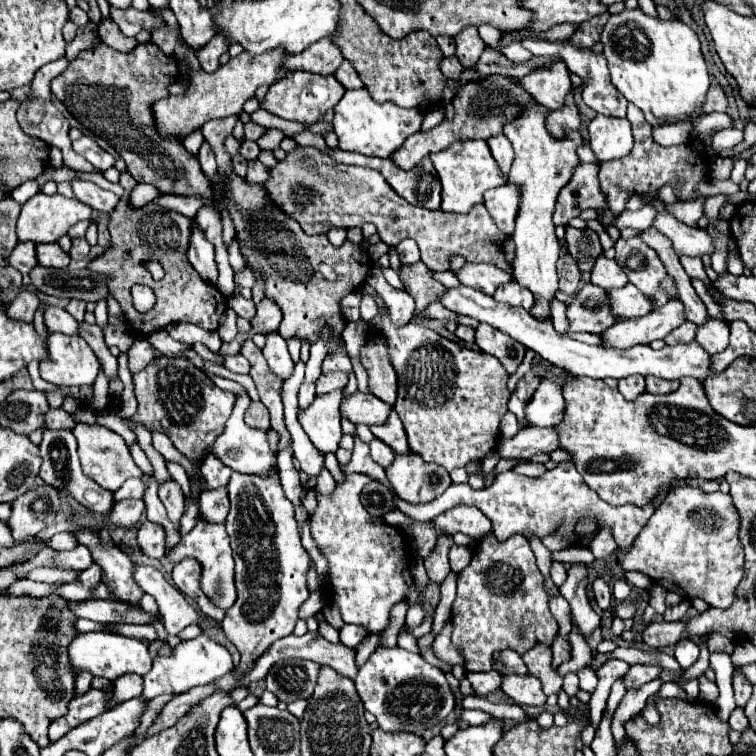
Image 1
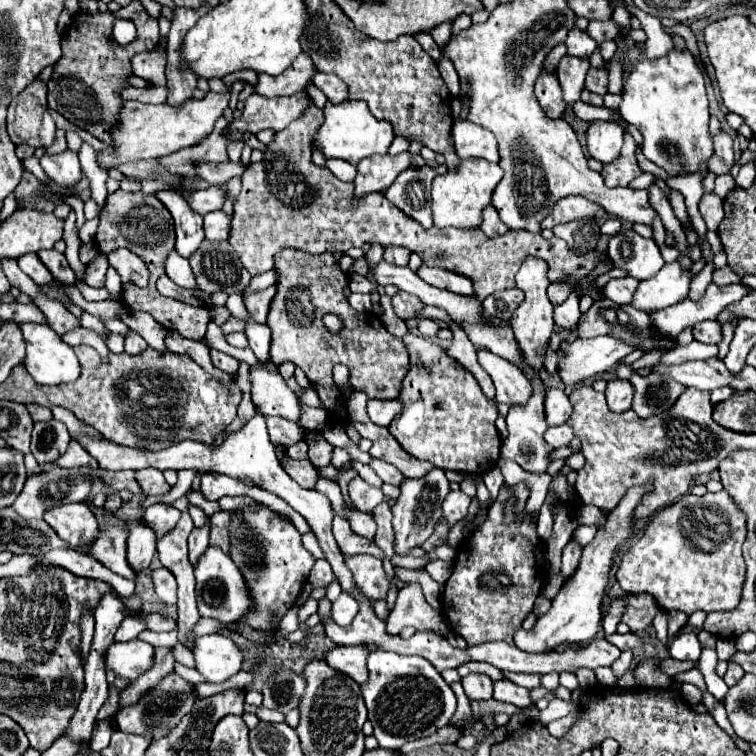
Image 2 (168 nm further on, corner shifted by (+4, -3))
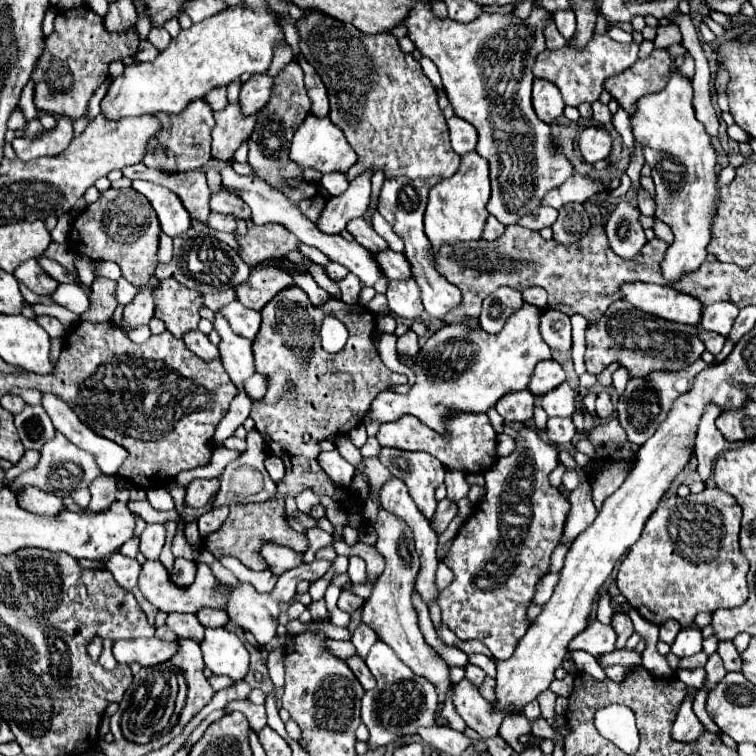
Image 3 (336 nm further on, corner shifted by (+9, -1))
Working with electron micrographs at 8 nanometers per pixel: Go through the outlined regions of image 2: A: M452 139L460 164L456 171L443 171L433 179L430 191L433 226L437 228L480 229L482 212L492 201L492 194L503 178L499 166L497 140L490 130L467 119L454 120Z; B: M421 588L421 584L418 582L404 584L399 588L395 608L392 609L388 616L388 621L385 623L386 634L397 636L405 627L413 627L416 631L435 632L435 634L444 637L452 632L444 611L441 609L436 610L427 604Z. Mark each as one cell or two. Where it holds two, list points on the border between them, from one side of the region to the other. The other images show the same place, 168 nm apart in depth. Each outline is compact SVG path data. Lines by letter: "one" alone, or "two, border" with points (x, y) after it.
A: two, border (460, 160), (468, 157), (481, 157), (497, 163)
B: one

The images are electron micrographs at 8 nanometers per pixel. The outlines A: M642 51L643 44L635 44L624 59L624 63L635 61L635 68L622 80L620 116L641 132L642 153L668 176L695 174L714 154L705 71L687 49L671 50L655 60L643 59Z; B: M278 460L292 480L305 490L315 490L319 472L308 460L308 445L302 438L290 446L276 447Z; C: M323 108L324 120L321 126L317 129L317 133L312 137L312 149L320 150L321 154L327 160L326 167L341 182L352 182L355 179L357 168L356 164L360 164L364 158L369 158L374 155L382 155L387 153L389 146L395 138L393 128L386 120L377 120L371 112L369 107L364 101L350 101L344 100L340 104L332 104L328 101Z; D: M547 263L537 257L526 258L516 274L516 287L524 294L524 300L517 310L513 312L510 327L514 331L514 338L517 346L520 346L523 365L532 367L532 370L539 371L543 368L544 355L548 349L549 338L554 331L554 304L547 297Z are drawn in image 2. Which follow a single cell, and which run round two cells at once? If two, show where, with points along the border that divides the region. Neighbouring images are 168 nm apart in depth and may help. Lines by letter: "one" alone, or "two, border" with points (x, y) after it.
A: one
B: two, border (285, 446), (286, 453), (290, 457), (307, 459)
C: two, border (327, 161), (330, 158), (338, 158), (355, 165)
D: one

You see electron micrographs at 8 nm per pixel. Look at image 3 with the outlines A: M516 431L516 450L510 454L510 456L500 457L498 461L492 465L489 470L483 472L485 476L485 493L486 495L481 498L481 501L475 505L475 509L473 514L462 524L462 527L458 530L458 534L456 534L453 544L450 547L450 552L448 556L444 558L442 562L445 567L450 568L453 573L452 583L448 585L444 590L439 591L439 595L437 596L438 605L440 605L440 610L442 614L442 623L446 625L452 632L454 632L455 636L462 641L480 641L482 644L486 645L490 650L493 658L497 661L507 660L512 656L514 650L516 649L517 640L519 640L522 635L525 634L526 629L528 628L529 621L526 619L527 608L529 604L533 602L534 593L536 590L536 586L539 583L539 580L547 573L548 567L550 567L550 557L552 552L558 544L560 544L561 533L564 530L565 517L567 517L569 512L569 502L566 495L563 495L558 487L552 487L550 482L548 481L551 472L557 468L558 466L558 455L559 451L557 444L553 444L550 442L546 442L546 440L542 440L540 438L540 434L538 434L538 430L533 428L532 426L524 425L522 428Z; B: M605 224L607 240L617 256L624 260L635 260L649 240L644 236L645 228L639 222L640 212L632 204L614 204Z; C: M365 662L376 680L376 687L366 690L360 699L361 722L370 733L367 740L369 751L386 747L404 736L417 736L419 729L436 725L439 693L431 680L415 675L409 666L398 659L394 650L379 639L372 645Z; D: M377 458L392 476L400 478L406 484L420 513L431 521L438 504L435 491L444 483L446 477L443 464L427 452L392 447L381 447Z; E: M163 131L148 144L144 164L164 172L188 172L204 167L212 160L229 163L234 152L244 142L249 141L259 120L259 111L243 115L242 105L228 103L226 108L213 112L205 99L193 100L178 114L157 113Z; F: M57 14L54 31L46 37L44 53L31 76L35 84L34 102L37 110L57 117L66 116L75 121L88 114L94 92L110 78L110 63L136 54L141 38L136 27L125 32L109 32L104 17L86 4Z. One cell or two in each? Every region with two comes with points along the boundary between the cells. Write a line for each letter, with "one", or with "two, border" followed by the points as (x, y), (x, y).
A: one
B: one
C: one
D: one
E: two, border (213, 112), (214, 124), (210, 135), (210, 156), (212, 159)
F: one

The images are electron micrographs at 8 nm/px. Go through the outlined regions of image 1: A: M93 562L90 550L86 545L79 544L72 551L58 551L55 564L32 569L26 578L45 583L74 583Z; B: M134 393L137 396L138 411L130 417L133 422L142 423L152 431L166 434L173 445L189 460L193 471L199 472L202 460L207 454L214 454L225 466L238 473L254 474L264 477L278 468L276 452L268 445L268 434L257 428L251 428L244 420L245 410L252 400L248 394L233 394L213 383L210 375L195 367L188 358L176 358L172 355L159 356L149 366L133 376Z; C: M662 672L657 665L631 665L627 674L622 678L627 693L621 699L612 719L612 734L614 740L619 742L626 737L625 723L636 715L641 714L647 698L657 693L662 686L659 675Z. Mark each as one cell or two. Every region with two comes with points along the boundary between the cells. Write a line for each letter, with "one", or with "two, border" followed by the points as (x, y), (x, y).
A: two, border (52, 565), (61, 568), (74, 568), (81, 572)
B: two, border (236, 394), (234, 405), (222, 433), (209, 447), (210, 453)
C: two, border (658, 678), (655, 677), (638, 688), (629, 688), (627, 690)

